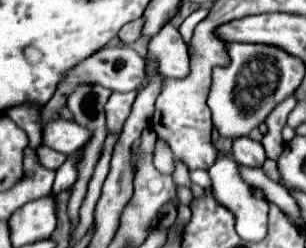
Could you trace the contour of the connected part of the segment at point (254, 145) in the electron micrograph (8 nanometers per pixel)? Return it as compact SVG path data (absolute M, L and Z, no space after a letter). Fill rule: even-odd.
M249 137L233 139L233 157L237 163L241 163L245 167L261 167L263 161L267 159L263 145Z

